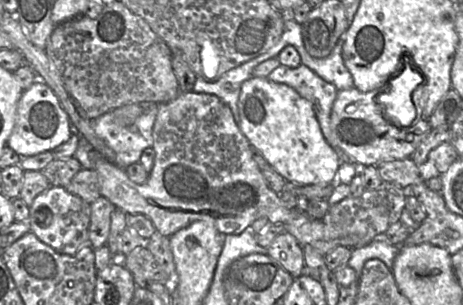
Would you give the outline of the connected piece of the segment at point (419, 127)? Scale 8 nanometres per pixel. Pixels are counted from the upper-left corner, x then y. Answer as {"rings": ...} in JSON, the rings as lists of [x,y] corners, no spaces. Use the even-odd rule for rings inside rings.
{"rings":[[[352,87],[340,90],[332,107],[331,128],[337,146],[354,163],[377,165],[383,161],[411,158],[419,144],[426,138],[432,127],[428,119],[421,116],[418,89],[413,93],[417,114],[409,126],[397,126],[390,121],[378,103],[378,91],[361,92]]]}

